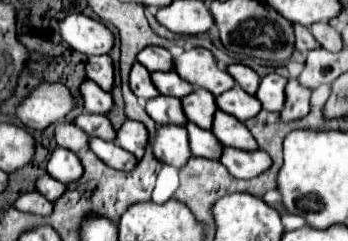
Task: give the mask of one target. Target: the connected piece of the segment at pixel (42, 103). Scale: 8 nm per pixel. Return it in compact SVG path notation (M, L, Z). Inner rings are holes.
M43 81L17 107L17 117L23 125L43 131L51 123L59 123L73 105L73 97L63 83Z

